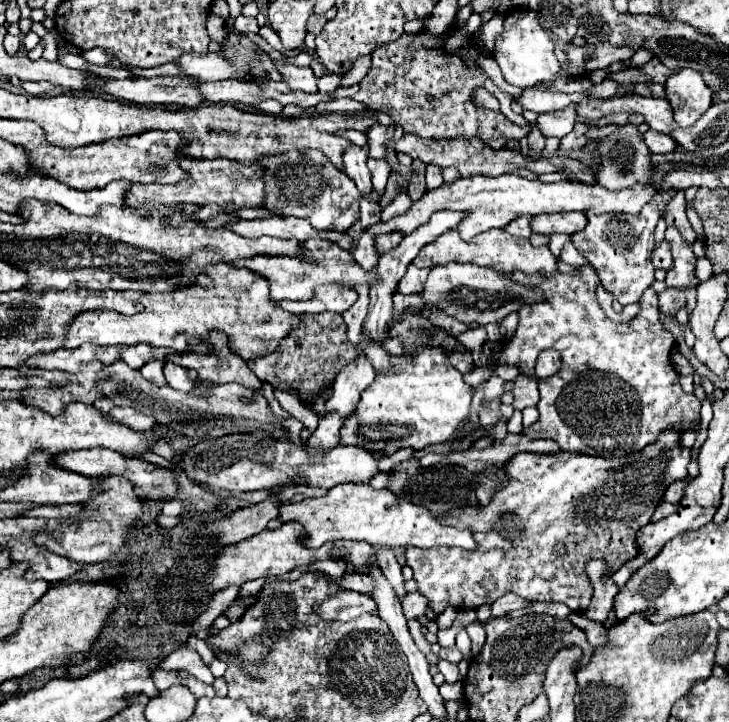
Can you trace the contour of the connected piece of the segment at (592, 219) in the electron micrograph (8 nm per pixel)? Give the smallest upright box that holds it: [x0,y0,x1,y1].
[570,189,676,305]

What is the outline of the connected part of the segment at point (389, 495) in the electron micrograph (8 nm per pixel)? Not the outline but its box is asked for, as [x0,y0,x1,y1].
[278,483,476,549]

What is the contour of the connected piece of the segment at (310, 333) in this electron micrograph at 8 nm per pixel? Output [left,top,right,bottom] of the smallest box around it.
[248,311,354,401]

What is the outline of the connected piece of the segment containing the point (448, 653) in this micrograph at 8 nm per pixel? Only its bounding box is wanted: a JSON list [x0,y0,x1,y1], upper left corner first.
[438,645,464,663]

